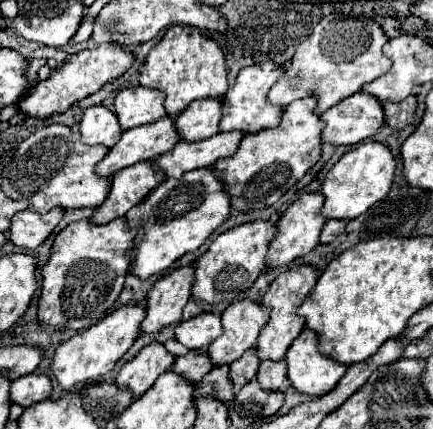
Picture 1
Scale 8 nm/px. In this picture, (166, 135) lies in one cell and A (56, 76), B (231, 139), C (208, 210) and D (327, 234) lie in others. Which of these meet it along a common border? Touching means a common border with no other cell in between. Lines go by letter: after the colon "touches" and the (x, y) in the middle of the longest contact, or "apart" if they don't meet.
A: apart
B: touches (168, 150)
C: apart
D: apart

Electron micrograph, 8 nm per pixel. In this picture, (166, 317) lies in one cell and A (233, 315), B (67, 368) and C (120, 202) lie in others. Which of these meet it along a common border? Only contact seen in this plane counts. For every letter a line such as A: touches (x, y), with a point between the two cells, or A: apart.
A: apart
B: touches (143, 317)
C: apart

